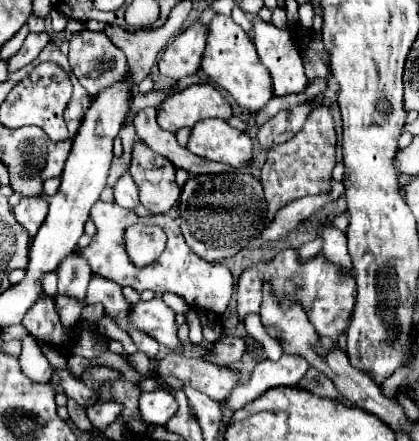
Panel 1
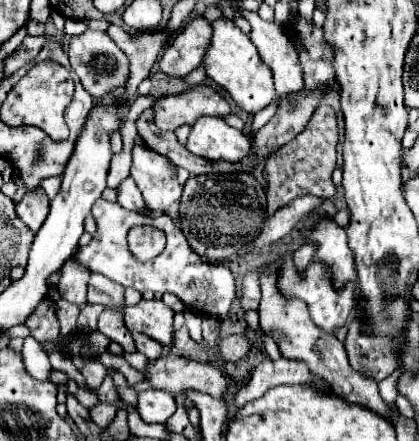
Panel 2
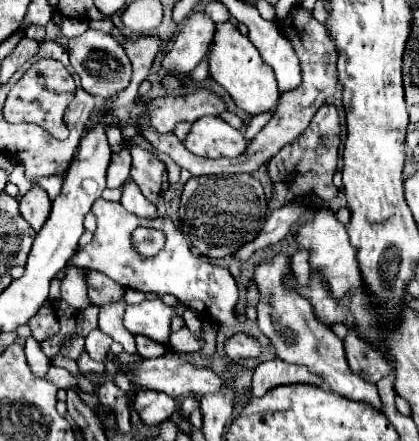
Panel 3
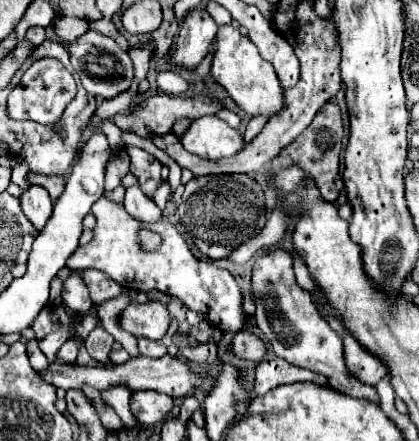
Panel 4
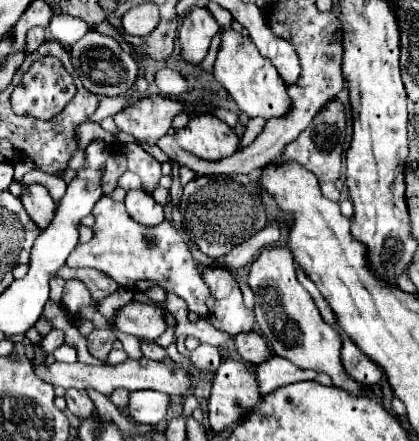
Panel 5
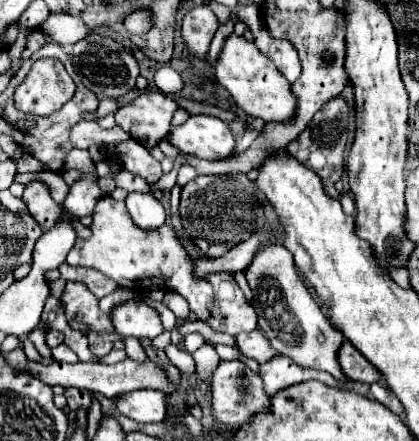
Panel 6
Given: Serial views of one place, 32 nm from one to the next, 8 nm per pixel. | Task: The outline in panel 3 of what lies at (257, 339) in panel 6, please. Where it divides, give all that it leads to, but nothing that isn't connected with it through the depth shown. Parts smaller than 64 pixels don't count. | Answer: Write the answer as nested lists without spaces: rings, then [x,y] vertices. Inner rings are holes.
[[[234,334],[226,346],[224,346],[226,354],[232,360],[242,360],[242,358],[258,358],[262,354],[262,346],[256,338],[248,336],[248,334]]]

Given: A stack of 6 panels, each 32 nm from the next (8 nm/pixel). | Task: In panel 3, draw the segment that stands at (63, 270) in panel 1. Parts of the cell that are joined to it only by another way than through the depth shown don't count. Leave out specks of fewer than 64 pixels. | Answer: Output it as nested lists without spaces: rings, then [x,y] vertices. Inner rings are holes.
[[[68,266],[66,268],[68,274],[66,278],[62,280],[62,300],[68,302],[72,308],[76,308],[78,312],[88,308],[90,306],[90,300],[88,300],[88,292],[86,292],[86,274],[84,270],[78,270],[78,268],[72,268]]]

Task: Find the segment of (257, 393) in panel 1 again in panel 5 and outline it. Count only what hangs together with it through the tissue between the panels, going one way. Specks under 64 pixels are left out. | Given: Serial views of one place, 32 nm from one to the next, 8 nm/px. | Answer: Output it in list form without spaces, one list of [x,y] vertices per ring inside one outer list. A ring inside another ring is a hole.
[[[272,356],[270,360],[262,362],[256,370],[258,380],[260,380],[260,392],[270,394],[276,388],[294,384],[294,382],[304,382],[304,380],[316,380],[324,386],[332,386],[332,378],[324,372],[312,372],[304,368],[296,368],[290,360],[284,360],[280,356]]]

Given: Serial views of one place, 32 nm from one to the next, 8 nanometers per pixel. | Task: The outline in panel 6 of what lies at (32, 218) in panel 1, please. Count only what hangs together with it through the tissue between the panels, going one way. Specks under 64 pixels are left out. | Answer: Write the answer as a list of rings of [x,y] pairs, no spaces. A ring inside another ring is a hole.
[[[32,180],[24,186],[24,196],[30,214],[44,228],[54,228],[62,216],[62,206],[56,204],[48,192],[48,186],[42,180]]]

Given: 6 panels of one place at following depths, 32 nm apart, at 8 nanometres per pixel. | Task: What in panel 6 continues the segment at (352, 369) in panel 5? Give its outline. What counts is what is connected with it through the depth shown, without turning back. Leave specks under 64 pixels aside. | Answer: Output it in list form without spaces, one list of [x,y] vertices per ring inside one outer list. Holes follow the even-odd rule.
[[[348,340],[342,342],[338,360],[340,360],[340,368],[342,368],[344,376],[350,380],[360,380],[360,382],[372,384],[382,378],[380,372],[376,368],[372,368],[372,364],[360,352],[356,352],[356,348]]]

